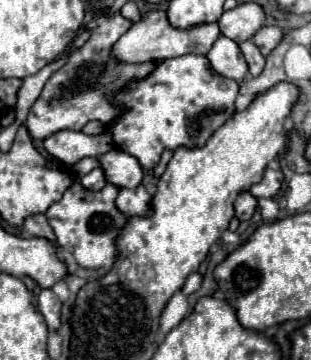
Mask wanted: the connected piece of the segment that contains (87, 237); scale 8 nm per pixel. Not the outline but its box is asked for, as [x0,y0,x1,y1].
[45,180,127,270]

